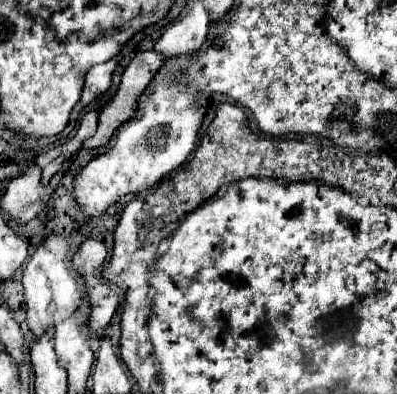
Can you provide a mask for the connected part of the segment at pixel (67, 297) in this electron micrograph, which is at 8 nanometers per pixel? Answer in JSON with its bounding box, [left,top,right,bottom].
[23,234,81,336]

